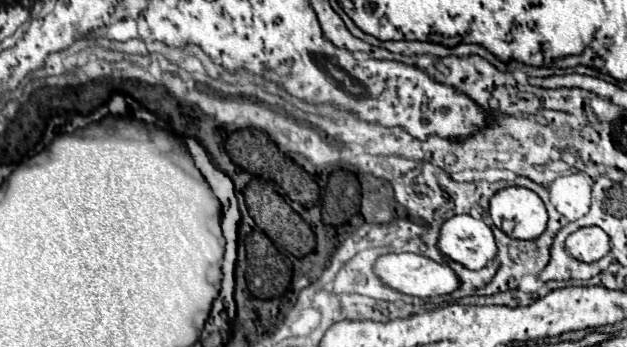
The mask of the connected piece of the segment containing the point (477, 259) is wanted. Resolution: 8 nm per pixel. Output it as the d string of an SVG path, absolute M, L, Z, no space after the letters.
M470 214L452 216L442 224L438 248L450 260L460 262L470 270L484 268L498 252L492 228Z

